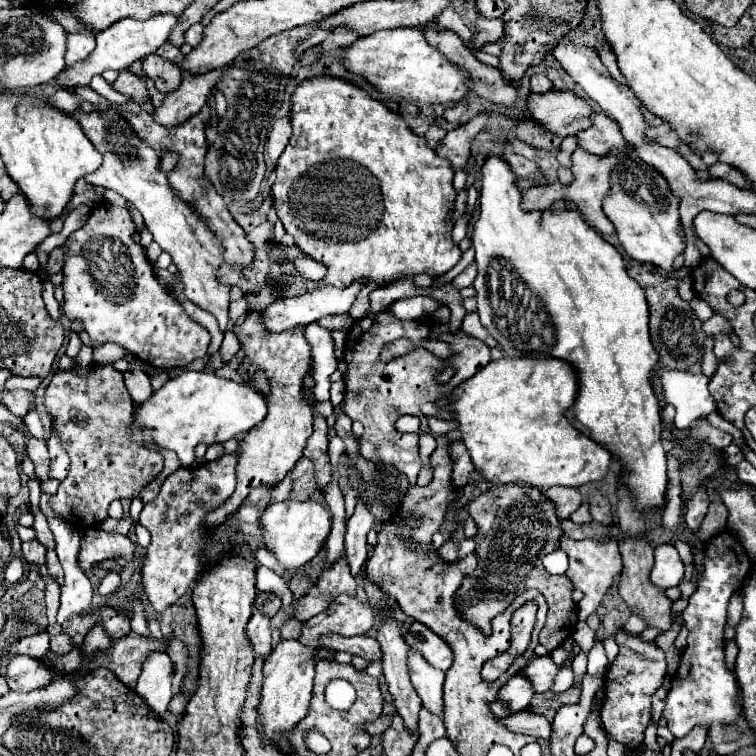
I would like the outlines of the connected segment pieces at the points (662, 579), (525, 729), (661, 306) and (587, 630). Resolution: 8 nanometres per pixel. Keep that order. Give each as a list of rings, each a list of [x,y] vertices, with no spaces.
[[[668,543],[656,547],[654,559],[654,567],[650,571],[650,583],[660,589],[676,587],[684,577],[684,563],[674,545]]]
[[[522,709],[506,719],[500,719],[500,723],[504,723],[510,731],[516,731],[516,733],[524,733],[524,735],[532,735],[532,737],[544,737],[544,739],[550,739],[552,737],[552,725],[546,717],[542,715],[536,715],[528,709]]]
[[[632,263],[628,267],[628,275],[644,289],[646,301],[650,305],[650,337],[660,355],[660,367],[678,369],[678,371],[692,371],[692,367],[704,355],[704,329],[702,321],[694,317],[688,301],[678,295],[678,279],[664,275],[656,265]]]
[[[578,621],[576,623],[576,631],[572,635],[572,639],[580,645],[582,651],[590,651],[592,645],[594,645],[594,639],[596,639],[596,631],[586,623],[586,621]]]

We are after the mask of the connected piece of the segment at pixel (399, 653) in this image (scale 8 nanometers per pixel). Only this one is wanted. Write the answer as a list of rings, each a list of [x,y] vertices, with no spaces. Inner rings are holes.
[[[384,617],[382,627],[378,629],[378,643],[384,653],[384,677],[394,697],[398,715],[404,719],[408,733],[418,731],[418,713],[422,709],[420,695],[412,687],[408,675],[408,645],[400,635],[400,625],[394,617]]]

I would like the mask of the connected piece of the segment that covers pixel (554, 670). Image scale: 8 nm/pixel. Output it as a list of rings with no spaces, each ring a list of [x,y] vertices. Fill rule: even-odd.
[[[544,655],[544,657],[538,657],[534,661],[530,661],[522,673],[532,681],[532,687],[536,689],[536,693],[546,693],[552,689],[554,685],[554,679],[558,675],[560,667],[554,663],[554,659],[550,655]]]

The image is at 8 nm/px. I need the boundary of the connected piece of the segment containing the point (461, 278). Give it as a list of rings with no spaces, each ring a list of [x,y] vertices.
[[[470,265],[468,269],[464,269],[464,271],[454,279],[454,287],[468,287],[468,285],[472,285],[474,277],[476,277],[476,265]]]

